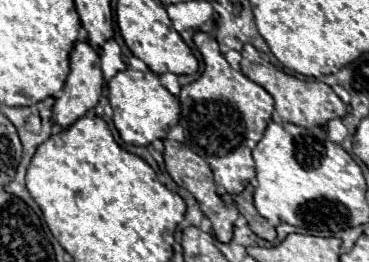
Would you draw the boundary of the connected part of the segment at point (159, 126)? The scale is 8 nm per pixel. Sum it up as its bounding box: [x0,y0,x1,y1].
[108,68,180,146]

